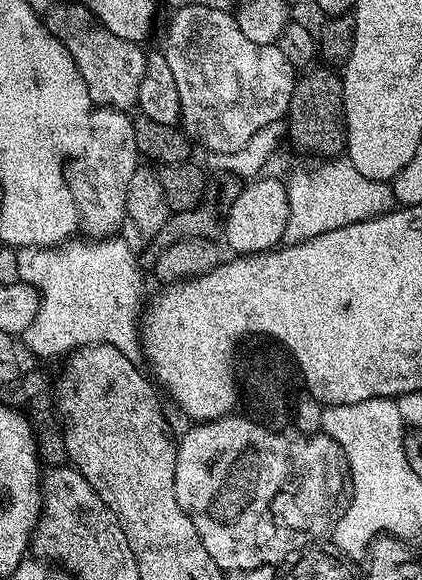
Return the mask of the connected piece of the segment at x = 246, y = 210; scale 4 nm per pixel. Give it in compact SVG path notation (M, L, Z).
M269 175L248 181L228 212L223 240L236 255L267 253L283 239L289 216L288 190L281 178Z

